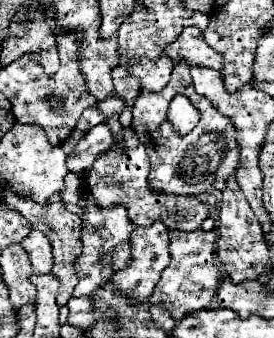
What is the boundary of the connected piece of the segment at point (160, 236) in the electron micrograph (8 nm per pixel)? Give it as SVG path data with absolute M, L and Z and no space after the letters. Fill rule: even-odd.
M154 222L152 226L148 228L136 228L132 232L132 264L120 272L114 274L114 282L118 286L118 290L132 298L132 300L142 300L146 302L148 296L152 294L156 282L160 280L160 274L162 270L168 266L170 258L168 258L168 228L162 224L162 222Z

